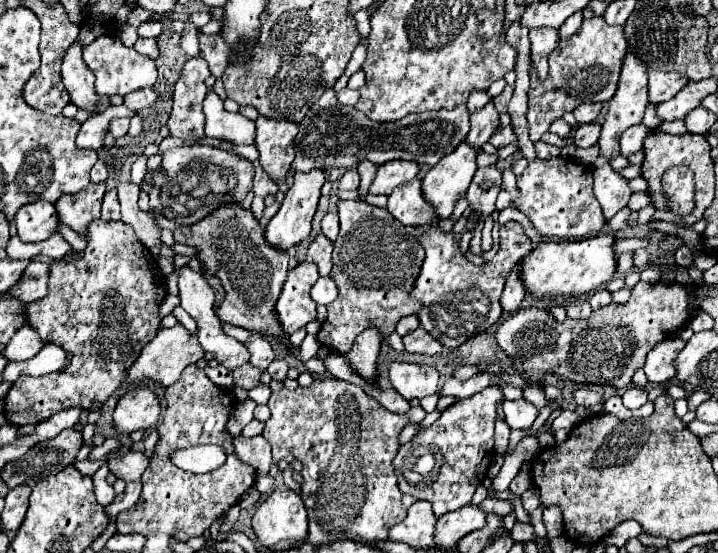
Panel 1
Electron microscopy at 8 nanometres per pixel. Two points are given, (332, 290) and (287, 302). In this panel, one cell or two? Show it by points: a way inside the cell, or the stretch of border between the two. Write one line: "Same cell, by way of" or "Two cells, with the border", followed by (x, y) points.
Two cells, with the border (319, 304), (316, 303), (314, 299), (312, 299), (310, 293), (312, 287), (316, 284), (316, 281), (321, 276)

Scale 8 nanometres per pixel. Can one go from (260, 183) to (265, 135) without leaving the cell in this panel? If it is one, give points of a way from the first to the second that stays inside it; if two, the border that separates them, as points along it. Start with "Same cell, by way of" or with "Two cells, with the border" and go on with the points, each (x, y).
Two cells, with the border (259, 159), (260, 165), (262, 165), (263, 172), (267, 175), (267, 178), (270, 178), (272, 181), (274, 181), (274, 183), (278, 184)

